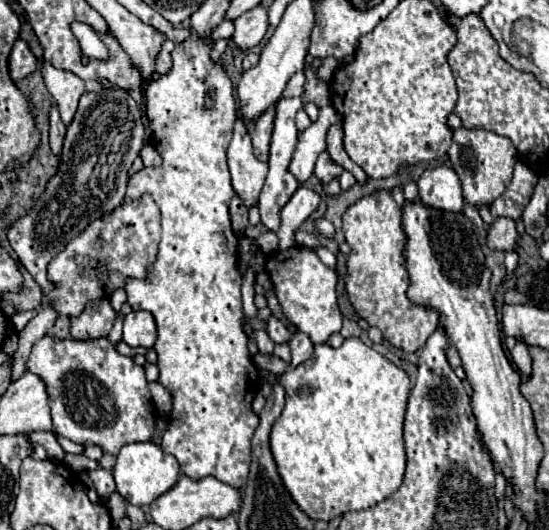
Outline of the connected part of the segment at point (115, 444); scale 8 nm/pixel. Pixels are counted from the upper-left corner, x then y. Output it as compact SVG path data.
M46 336L36 346L36 364L28 364L28 368L34 374L38 374L48 388L48 396L52 402L50 416L56 434L82 446L100 446L104 454L112 456L116 456L124 444L146 442L152 438L156 416L152 412L154 404L144 376L144 368L134 364L132 358L118 354L106 338L82 342L82 340L60 340Z

